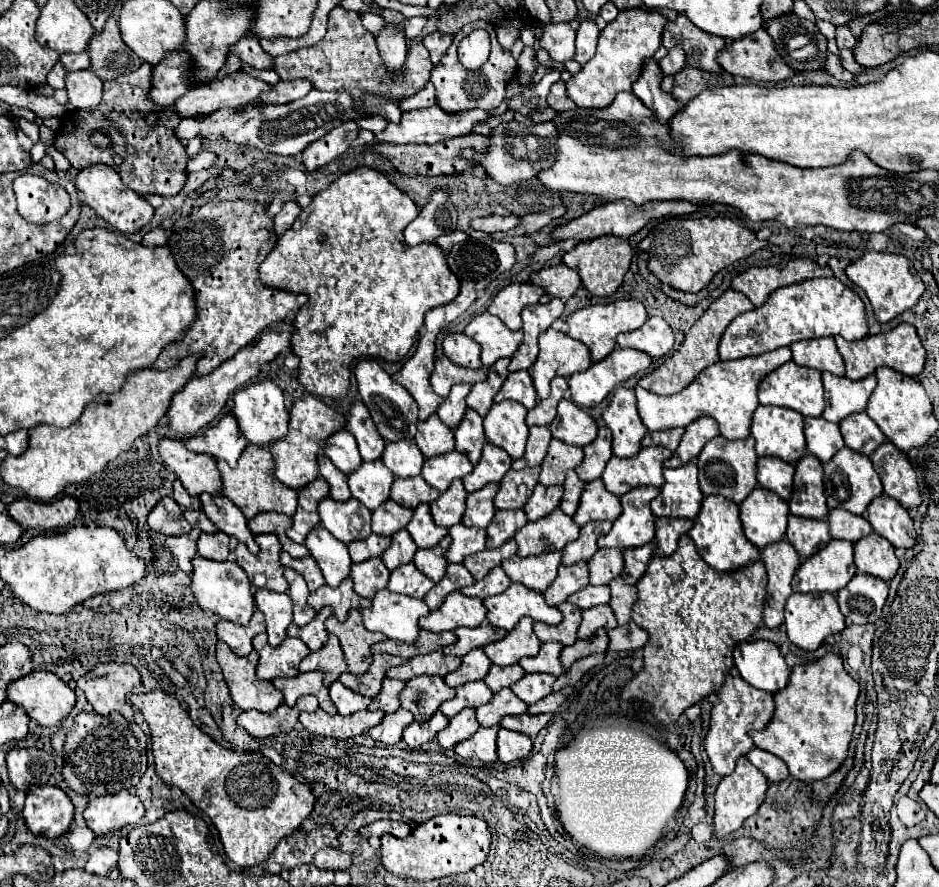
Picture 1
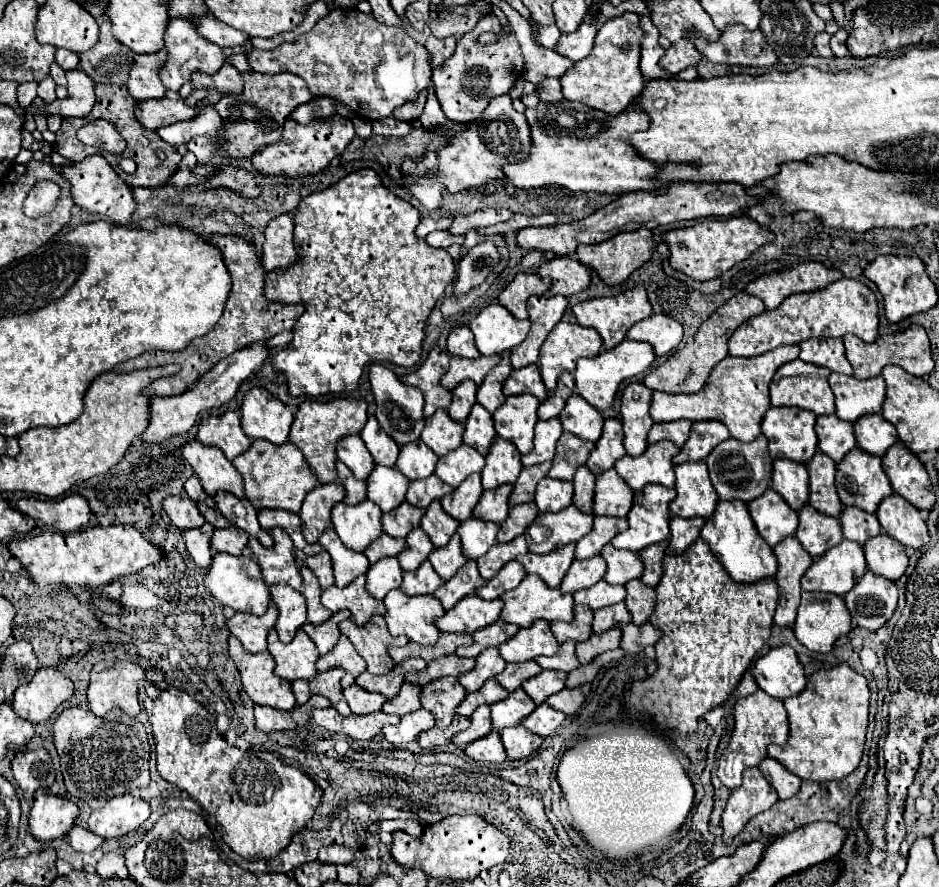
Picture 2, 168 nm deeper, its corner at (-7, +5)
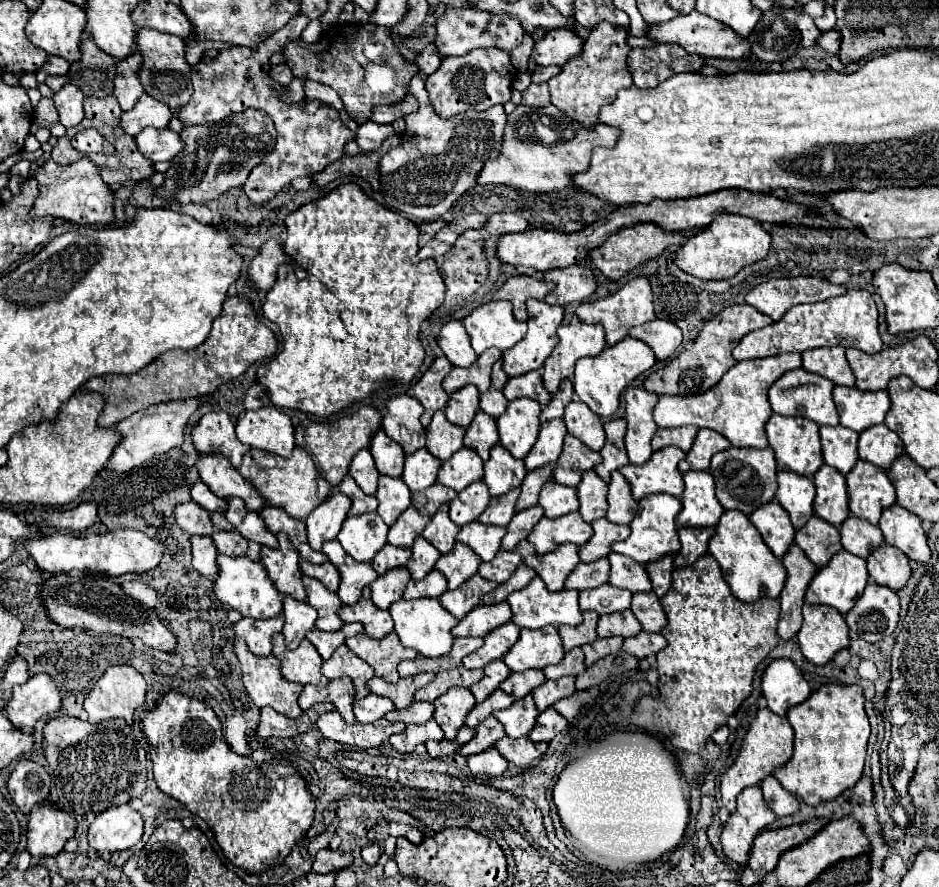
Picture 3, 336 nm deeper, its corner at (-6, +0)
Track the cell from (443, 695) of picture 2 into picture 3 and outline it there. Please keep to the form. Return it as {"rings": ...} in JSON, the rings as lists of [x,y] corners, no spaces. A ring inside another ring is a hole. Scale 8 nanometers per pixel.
{"rings":[[[449,689],[449,693],[441,695],[435,701],[435,721],[445,731],[445,739],[455,739],[457,737],[457,731],[465,725],[465,717],[475,707],[475,703],[477,701],[475,701],[475,697],[473,697],[473,693],[469,689]]]}

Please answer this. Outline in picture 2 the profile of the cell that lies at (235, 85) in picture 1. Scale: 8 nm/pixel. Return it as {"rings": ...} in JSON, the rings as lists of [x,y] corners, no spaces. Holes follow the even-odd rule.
{"rings":[[[166,92],[164,98],[140,102],[140,106],[136,108],[138,120],[148,130],[158,130],[162,126],[168,126],[180,120],[190,120],[198,116],[198,112],[200,112],[200,106],[198,104],[188,106],[178,92]]]}

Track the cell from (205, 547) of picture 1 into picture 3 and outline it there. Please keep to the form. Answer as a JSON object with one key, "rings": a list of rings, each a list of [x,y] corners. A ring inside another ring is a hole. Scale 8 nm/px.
{"rings":[[[215,531],[213,535],[215,547],[219,553],[229,557],[241,557],[247,551],[247,539],[237,531]]]}

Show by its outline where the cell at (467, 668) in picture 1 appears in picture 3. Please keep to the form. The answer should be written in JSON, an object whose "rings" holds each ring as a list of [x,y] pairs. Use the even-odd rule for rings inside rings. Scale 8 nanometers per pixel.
{"rings":[[[503,659],[491,661],[483,671],[485,671],[485,677],[471,687],[471,693],[475,695],[477,703],[485,701],[499,687],[499,683],[503,683],[511,675],[511,669],[503,663]]]}

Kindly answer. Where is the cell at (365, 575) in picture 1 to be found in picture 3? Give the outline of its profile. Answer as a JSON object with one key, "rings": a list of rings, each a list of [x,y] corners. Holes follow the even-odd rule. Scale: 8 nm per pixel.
{"rings":[[[393,569],[393,571],[377,577],[377,581],[371,583],[373,603],[381,609],[389,609],[391,603],[395,603],[403,597],[403,591],[405,591],[409,579],[411,579],[411,575],[407,569]]]}

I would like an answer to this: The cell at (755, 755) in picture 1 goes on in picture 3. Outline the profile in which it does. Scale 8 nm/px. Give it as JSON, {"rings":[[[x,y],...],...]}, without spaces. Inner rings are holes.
{"rings":[[[767,777],[761,783],[761,789],[763,789],[763,799],[765,799],[767,807],[777,817],[791,815],[791,813],[795,813],[799,809],[797,797],[793,797],[791,793],[785,793],[785,789],[781,789],[781,783],[775,777]]]}

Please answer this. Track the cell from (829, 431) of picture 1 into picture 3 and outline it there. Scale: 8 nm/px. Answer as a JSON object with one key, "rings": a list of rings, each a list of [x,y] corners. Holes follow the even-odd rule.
{"rings":[[[843,425],[821,427],[819,433],[821,433],[825,463],[835,467],[843,475],[847,475],[859,459],[859,455],[857,455],[859,433],[853,431],[853,429],[843,427]]]}

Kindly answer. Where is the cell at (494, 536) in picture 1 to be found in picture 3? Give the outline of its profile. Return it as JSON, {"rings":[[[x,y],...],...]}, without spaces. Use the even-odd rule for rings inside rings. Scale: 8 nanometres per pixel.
{"rings":[[[535,505],[535,507],[529,507],[525,511],[515,513],[515,517],[511,519],[511,523],[507,525],[507,535],[503,537],[503,549],[513,551],[519,541],[527,539],[527,535],[539,523],[539,519],[543,517],[543,513],[545,511],[543,511],[541,505]]]}

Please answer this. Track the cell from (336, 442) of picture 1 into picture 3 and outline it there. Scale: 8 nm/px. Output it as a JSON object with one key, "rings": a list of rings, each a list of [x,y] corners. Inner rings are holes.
{"rings":[[[361,449],[357,451],[357,455],[351,461],[349,467],[349,475],[355,479],[355,483],[363,489],[363,493],[367,495],[375,495],[377,491],[377,467],[373,465],[373,457],[369,453],[369,449]]]}

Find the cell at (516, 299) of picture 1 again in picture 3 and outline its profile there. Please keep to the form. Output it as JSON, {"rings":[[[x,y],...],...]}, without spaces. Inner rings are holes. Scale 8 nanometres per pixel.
{"rings":[[[517,275],[509,277],[499,291],[495,291],[493,299],[505,299],[513,303],[513,315],[517,321],[527,321],[527,311],[525,311],[525,301],[529,297],[535,299],[545,299],[549,293],[549,285],[541,279],[527,277],[527,275]]]}

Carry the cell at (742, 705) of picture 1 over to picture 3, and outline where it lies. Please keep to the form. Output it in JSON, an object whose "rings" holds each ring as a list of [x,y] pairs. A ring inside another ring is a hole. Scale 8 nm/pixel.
{"rings":[[[759,709],[747,737],[743,739],[741,751],[735,759],[735,763],[723,773],[721,777],[721,799],[723,805],[729,813],[735,811],[735,797],[745,789],[745,787],[753,787],[753,785],[761,785],[761,781],[769,775],[773,775],[773,771],[781,765],[785,765],[793,755],[793,729],[787,721],[787,717],[779,717],[775,713],[771,713],[769,709]]]}

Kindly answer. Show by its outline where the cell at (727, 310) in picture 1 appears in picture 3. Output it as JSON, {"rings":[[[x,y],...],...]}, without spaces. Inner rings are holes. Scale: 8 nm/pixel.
{"rings":[[[747,303],[731,305],[731,307],[723,309],[701,329],[701,333],[697,335],[691,349],[681,351],[671,363],[667,363],[663,369],[651,373],[645,379],[645,389],[651,393],[657,393],[657,395],[699,395],[699,393],[705,393],[707,389],[717,385],[719,379],[735,365],[731,351],[741,341],[741,337],[745,337],[747,333],[751,333],[755,329],[763,329],[771,323],[773,323],[771,317],[765,317],[763,313],[759,313],[757,309],[753,309]]]}

